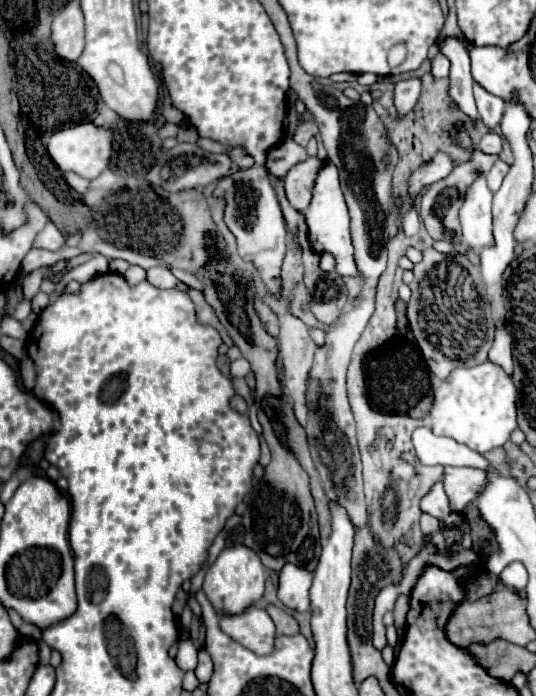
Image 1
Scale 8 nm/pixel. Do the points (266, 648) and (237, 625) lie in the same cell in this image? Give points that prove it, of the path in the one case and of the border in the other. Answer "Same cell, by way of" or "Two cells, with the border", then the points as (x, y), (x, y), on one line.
Same cell, by way of (261, 647)

